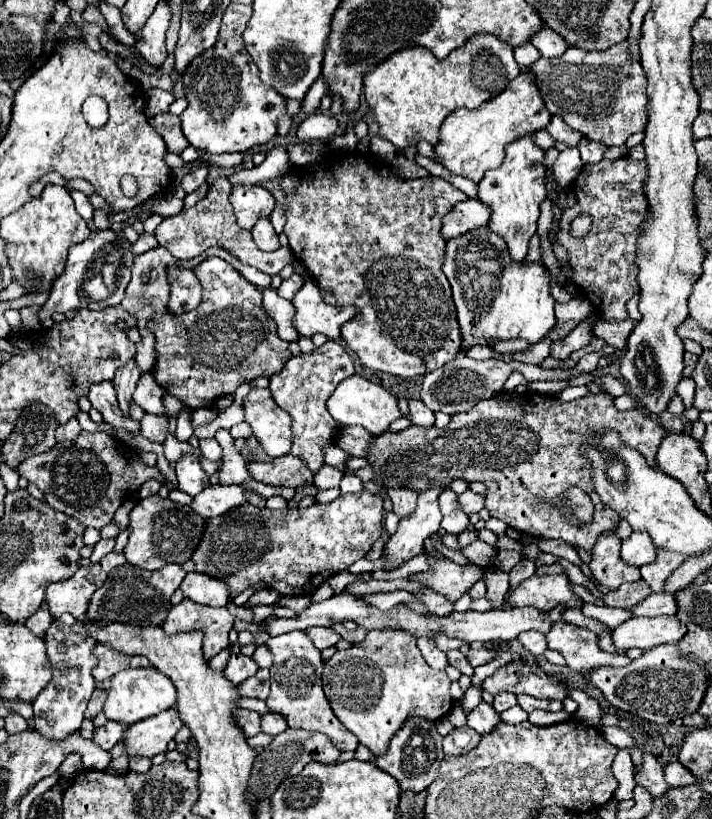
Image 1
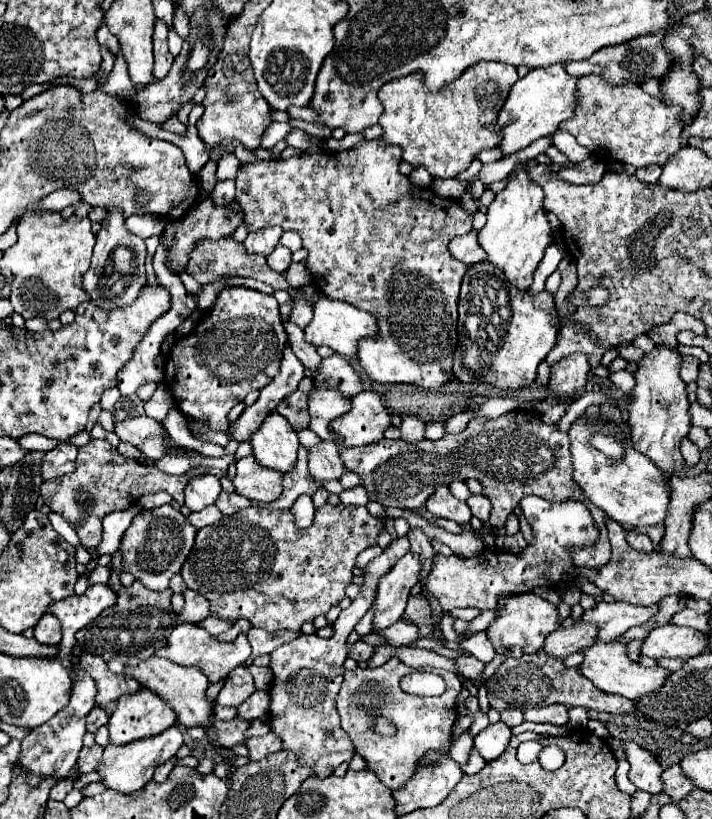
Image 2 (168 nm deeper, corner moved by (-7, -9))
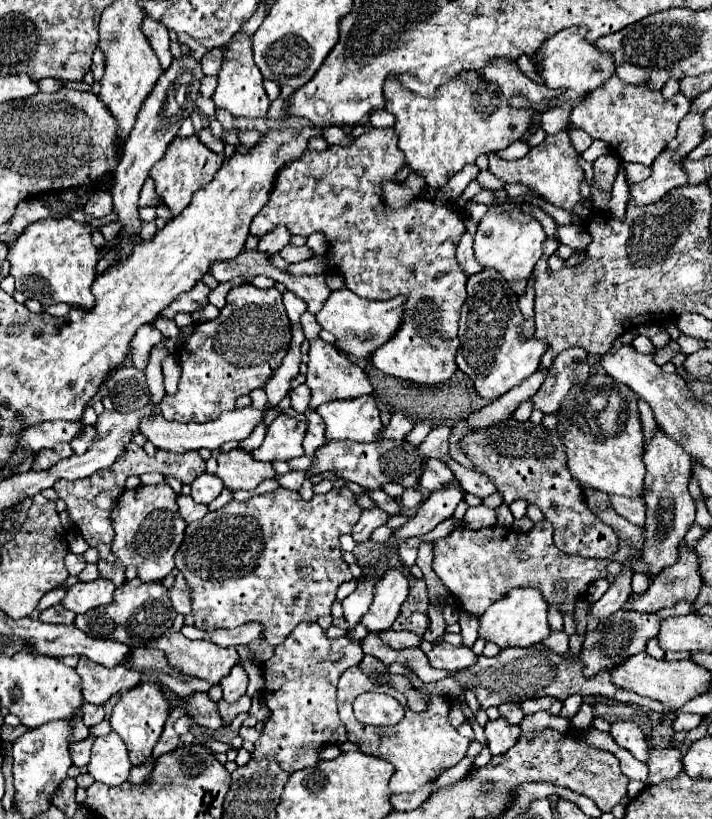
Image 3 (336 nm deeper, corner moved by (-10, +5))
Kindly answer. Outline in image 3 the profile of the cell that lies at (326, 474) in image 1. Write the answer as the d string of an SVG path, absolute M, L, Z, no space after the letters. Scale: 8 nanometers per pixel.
M306 408L304 412L306 422L308 422L308 432L304 438L304 450L308 456L312 456L322 444L326 444L326 436L324 436L324 420L310 408Z

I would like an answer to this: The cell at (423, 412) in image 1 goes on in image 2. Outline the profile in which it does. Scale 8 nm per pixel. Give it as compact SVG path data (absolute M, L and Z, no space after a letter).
M403 418L401 424L401 440L405 442L419 442L425 438L425 422L419 422L419 418Z

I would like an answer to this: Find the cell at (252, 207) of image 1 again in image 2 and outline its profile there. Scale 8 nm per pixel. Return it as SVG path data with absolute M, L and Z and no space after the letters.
M267 226L263 230L257 230L255 234L247 234L243 244L245 244L249 254L263 254L263 256L267 256L277 246L281 234L283 234L283 230L279 226Z

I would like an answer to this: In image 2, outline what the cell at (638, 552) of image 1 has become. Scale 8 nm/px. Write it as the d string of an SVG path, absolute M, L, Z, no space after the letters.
M629 530L629 532L627 532L627 542L629 542L637 552L651 554L651 552L655 550L655 544L653 544L653 540L651 540L647 534L639 534L639 532Z

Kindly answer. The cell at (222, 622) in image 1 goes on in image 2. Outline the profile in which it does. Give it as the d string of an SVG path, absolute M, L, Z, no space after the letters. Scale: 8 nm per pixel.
M179 622L173 628L171 636L167 638L167 646L157 650L157 656L167 658L175 664L183 664L183 666L195 664L195 666L199 666L207 674L209 682L223 680L235 666L245 664L249 654L251 654L251 646L249 646L245 634L239 634L233 642L221 642L215 636L211 636L205 628L201 628L199 624L193 624L193 622Z

